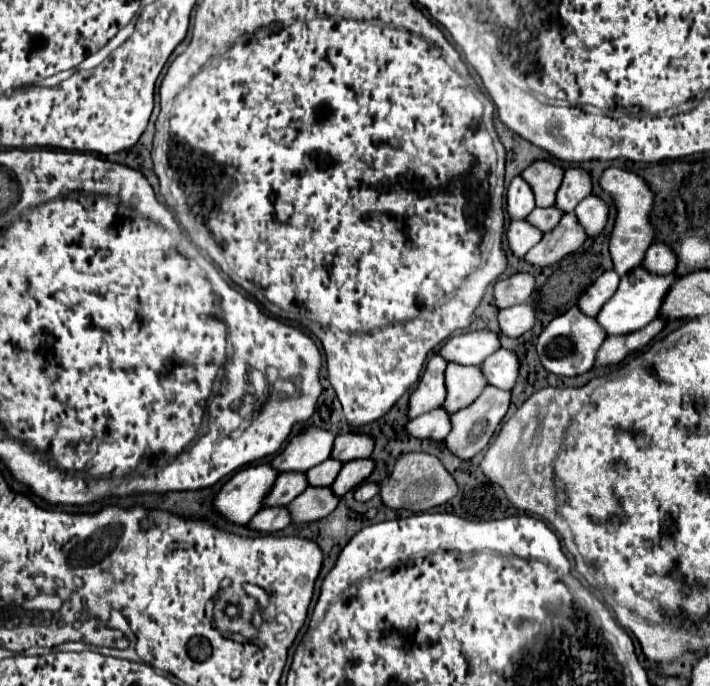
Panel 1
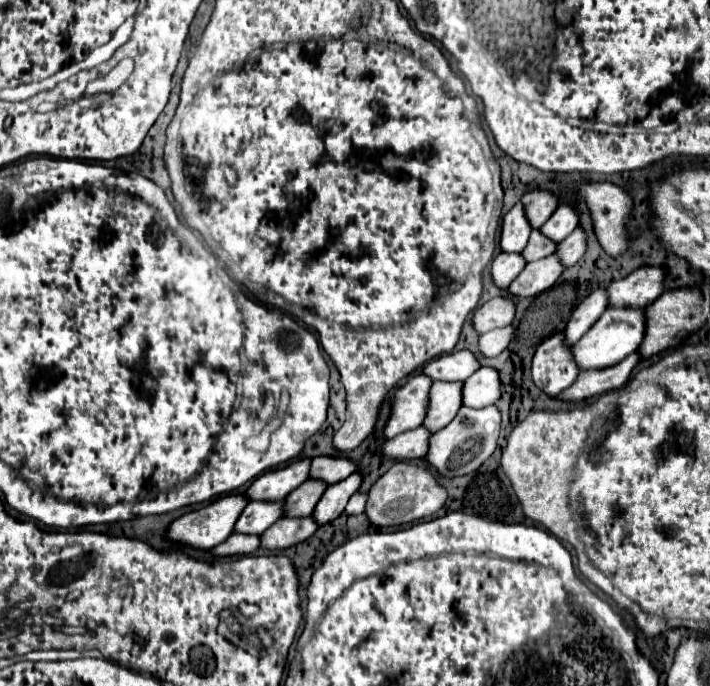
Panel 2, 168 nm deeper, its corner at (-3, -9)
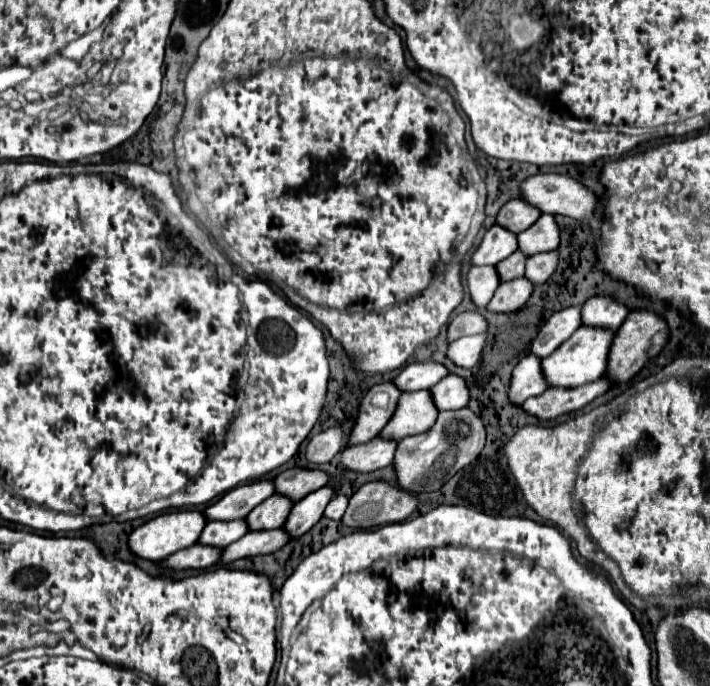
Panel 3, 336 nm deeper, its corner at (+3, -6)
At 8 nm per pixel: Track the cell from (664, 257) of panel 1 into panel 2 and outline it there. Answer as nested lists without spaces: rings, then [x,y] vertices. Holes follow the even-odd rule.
[[[640,267],[628,277],[606,287],[608,307],[644,309],[664,291],[662,281],[664,271],[660,267]]]

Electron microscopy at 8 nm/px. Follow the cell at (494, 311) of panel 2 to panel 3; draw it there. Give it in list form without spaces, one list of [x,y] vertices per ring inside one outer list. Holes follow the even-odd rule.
[[[462,312],[458,314],[450,326],[448,326],[448,340],[458,340],[462,336],[470,336],[470,334],[480,334],[480,332],[486,332],[488,328],[488,320],[478,312]]]

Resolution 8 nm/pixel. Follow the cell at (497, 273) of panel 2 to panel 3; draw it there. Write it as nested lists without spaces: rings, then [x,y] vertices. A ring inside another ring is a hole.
[[[472,266],[468,274],[468,290],[476,306],[486,306],[500,286],[496,266]]]

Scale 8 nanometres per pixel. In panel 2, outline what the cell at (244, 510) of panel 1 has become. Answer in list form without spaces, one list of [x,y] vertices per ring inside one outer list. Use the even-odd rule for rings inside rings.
[[[228,495],[228,497],[220,497],[218,501],[202,507],[202,509],[196,509],[196,511],[190,511],[190,513],[184,513],[182,517],[174,519],[168,529],[166,529],[166,539],[172,541],[172,543],[182,543],[182,545],[188,545],[192,549],[212,549],[216,545],[220,545],[222,541],[228,539],[228,535],[232,533],[234,529],[234,521],[240,517],[242,509],[248,505],[248,501],[242,497],[242,495]]]

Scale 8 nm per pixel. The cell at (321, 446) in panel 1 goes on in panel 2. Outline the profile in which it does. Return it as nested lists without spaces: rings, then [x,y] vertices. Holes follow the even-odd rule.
[[[302,459],[290,463],[288,467],[268,471],[246,489],[244,497],[248,497],[248,501],[282,501],[290,491],[308,479],[308,467],[310,459]]]

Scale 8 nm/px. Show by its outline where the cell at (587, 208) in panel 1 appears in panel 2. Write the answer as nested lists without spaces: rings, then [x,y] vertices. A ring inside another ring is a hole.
[[[576,227],[568,239],[556,245],[556,257],[564,267],[572,267],[586,251],[586,233],[582,227]]]

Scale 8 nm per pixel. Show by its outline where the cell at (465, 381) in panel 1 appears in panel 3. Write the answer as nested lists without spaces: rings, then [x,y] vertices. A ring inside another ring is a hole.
[[[430,390],[404,392],[398,402],[398,410],[394,412],[394,418],[388,422],[386,430],[382,430],[380,436],[402,440],[406,436],[422,434],[434,426],[436,416],[438,408]]]

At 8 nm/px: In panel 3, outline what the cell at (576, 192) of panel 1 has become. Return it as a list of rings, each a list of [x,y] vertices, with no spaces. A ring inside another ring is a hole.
[[[542,214],[528,230],[518,234],[518,248],[524,250],[524,254],[534,256],[538,252],[554,250],[560,244],[560,230],[550,214]]]

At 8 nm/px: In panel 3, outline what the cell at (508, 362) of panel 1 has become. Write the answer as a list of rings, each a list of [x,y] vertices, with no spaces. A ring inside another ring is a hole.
[[[450,374],[438,386],[430,388],[438,410],[460,410],[470,404],[470,388],[466,378]]]

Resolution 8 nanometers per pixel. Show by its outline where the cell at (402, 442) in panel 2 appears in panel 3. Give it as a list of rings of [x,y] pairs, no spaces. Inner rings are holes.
[[[376,436],[366,444],[356,444],[342,450],[342,466],[356,472],[374,472],[394,462],[396,448],[398,448],[396,440]]]

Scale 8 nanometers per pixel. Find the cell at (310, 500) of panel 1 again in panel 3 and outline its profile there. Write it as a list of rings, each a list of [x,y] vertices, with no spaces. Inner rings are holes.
[[[284,528],[276,530],[250,530],[250,534],[244,534],[238,542],[226,546],[222,562],[234,562],[244,556],[256,556],[256,554],[272,554],[280,550],[284,544],[290,542],[290,534]]]

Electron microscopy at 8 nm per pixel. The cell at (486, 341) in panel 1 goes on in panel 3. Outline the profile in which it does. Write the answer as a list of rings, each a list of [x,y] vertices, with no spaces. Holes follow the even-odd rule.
[[[412,362],[402,368],[402,372],[394,378],[394,384],[400,390],[428,390],[436,386],[442,378],[446,378],[450,372],[444,364],[438,362]]]

